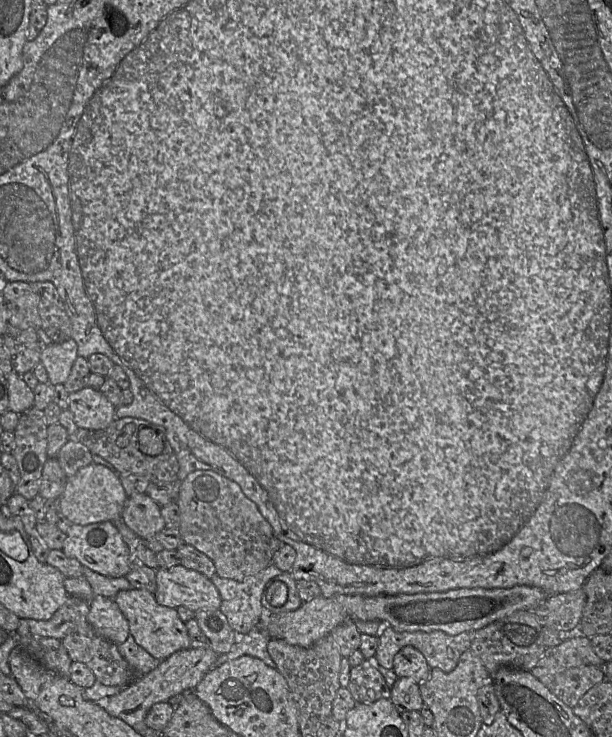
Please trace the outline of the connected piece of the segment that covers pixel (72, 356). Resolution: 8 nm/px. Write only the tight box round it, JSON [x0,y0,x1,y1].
[40,338,77,386]

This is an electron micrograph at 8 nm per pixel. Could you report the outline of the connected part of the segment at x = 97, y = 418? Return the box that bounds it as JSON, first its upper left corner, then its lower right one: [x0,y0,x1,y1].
[68,387,115,430]

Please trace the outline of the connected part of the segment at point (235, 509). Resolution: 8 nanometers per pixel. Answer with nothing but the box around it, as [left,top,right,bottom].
[176,470,277,581]

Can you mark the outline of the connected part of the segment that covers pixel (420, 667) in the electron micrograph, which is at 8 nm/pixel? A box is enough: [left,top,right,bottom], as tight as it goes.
[393,646,431,684]

